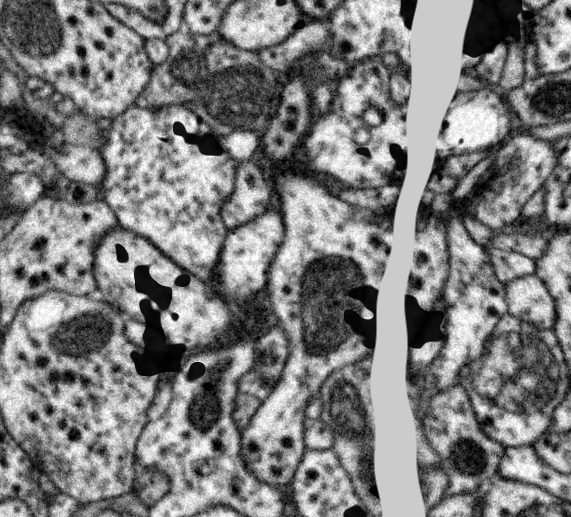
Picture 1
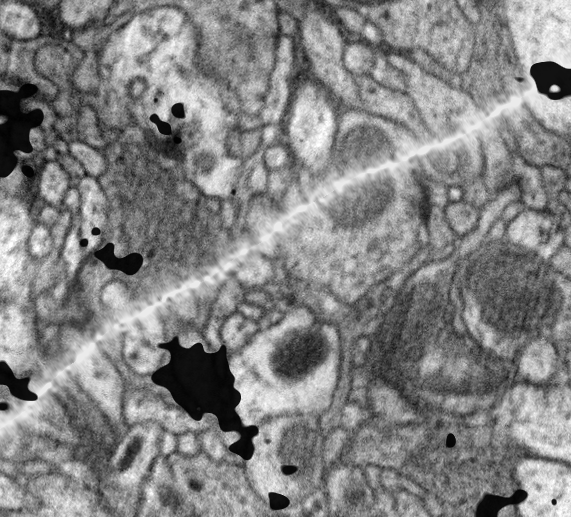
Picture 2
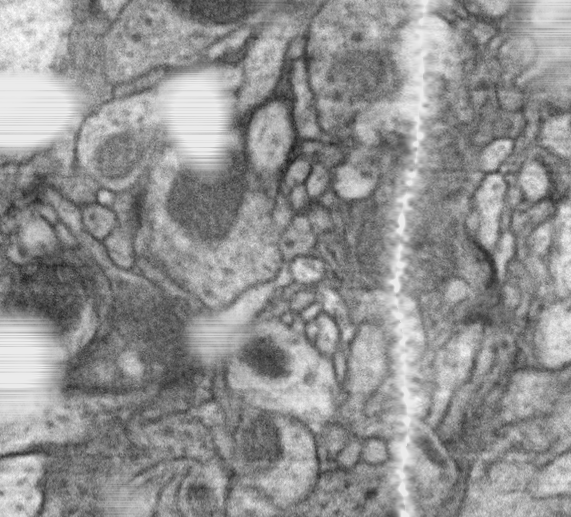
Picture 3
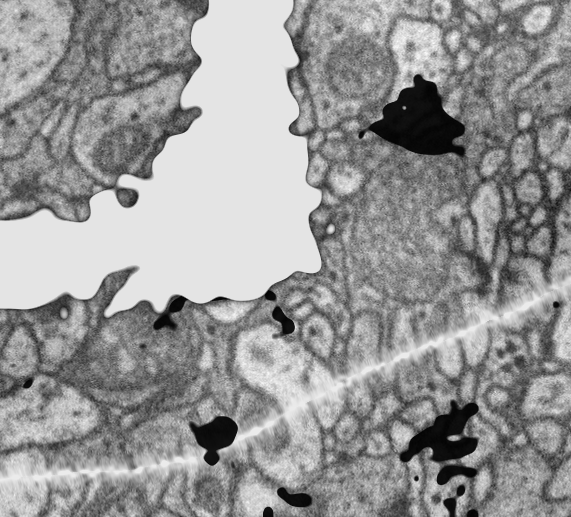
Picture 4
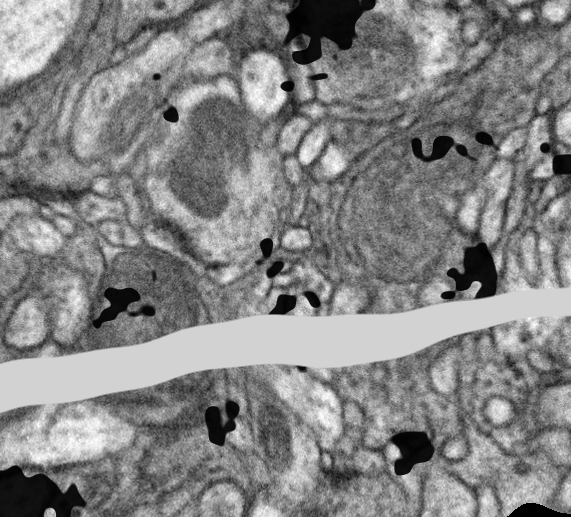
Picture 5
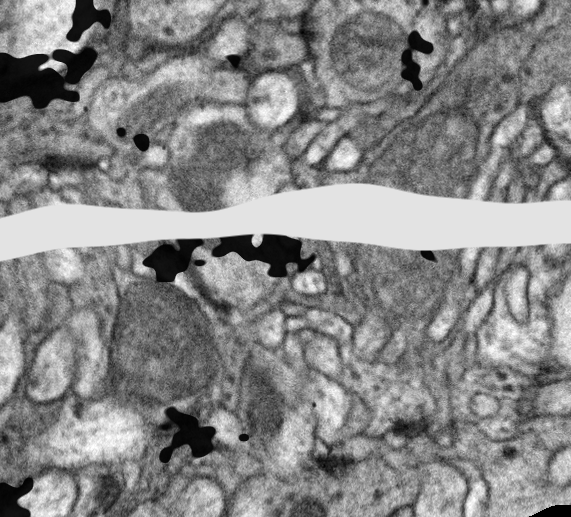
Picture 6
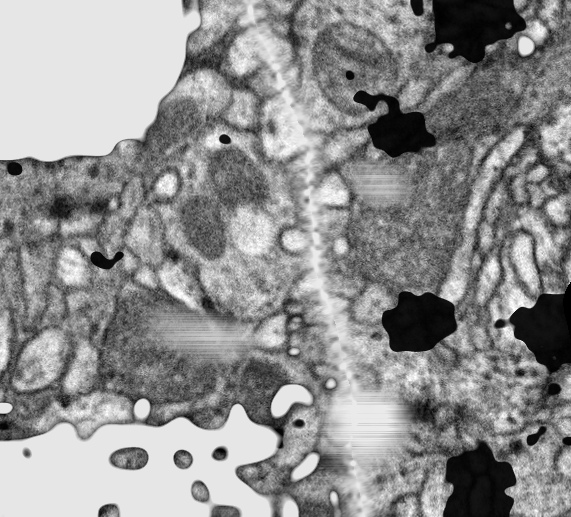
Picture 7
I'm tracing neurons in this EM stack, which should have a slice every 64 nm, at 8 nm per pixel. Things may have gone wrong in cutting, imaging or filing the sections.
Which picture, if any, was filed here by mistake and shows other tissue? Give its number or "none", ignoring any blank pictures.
1

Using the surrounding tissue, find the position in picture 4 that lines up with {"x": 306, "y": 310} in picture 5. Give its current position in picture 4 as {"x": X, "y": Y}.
{"x": 325, "y": 342}

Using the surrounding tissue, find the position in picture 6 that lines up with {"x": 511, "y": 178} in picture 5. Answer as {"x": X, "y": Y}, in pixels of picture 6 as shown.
{"x": 509, "y": 164}

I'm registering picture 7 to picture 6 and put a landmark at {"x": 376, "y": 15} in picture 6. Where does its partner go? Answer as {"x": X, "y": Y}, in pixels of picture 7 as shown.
{"x": 357, "y": 29}

